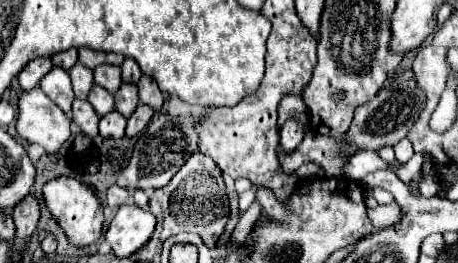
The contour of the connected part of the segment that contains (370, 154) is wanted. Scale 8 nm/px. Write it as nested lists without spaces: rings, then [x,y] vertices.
[[[359,151],[352,156],[344,167],[345,176],[349,180],[360,181],[368,174],[379,169],[389,168],[375,151]]]

